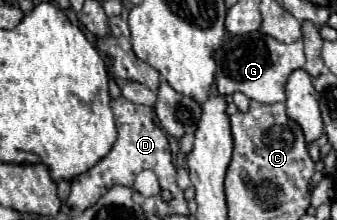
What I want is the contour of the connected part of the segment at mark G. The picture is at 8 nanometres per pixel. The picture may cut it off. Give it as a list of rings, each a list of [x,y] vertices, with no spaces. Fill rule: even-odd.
[[[252,32],[246,36],[236,36],[230,40],[230,46],[222,48],[222,54],[218,56],[218,68],[216,68],[216,82],[220,94],[234,94],[242,92],[250,100],[256,100],[260,104],[276,104],[286,102],[284,86],[288,82],[288,76],[292,70],[298,70],[304,66],[304,42],[302,38],[292,44],[280,44],[272,36],[266,36],[262,32]]]

